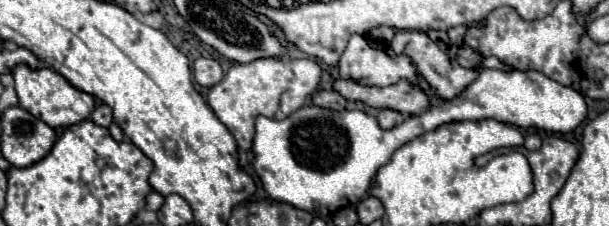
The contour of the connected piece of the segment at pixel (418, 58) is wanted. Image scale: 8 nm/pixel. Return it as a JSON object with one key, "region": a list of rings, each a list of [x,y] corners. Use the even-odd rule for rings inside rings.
{"region":[[[398,30],[395,33],[393,41],[389,43],[390,48],[393,48],[393,51],[396,54],[408,54],[412,58],[412,62],[416,64],[418,72],[426,78],[426,82],[432,86],[432,90],[436,92],[438,98],[442,100],[452,100],[456,98],[458,94],[462,94],[480,74],[480,70],[484,68],[502,68],[502,70],[510,70],[510,66],[504,66],[498,58],[486,57],[478,66],[474,68],[464,68],[460,66],[456,60],[452,60],[446,52],[442,52],[430,38],[426,32],[420,32],[420,30]]]}

